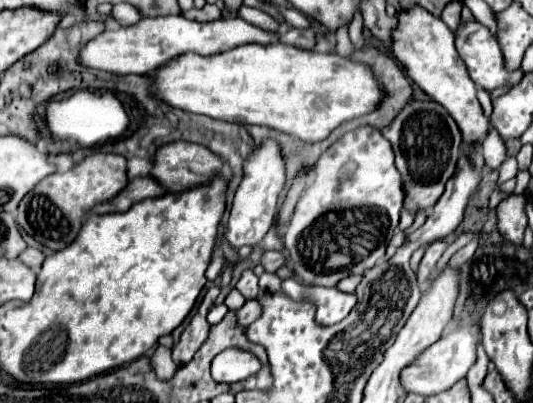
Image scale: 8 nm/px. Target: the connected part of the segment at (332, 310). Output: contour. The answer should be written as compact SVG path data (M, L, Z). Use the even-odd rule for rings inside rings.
M295 279L283 281L283 293L287 293L293 299L315 299L317 301L317 315L315 319L321 325L335 325L343 317L349 315L349 311L355 307L357 299L351 293L343 293L337 287L303 287Z

